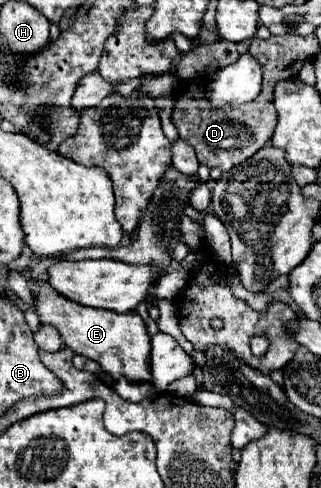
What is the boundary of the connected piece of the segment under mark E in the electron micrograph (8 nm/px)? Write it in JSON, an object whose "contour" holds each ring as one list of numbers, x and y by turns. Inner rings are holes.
{"contour":[[44,280,36,282,36,286,36,312,40,316,40,324,54,326,64,338,66,348,90,360,96,360,102,370,108,372,114,380,126,378,134,384,150,382,150,336,146,332,144,320,138,316,136,310,126,314,110,314,108,310,78,306,76,302,62,298]]}

